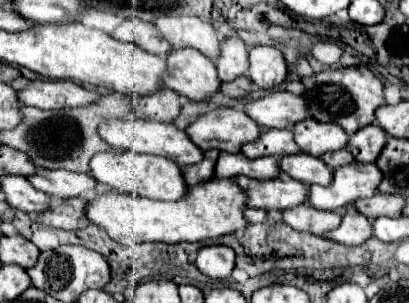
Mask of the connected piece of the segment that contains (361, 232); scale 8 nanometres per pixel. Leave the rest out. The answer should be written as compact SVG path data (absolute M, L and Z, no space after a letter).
M348 205L340 227L324 237L344 245L362 245L372 237L372 221L366 219L362 213L358 213L354 205Z

